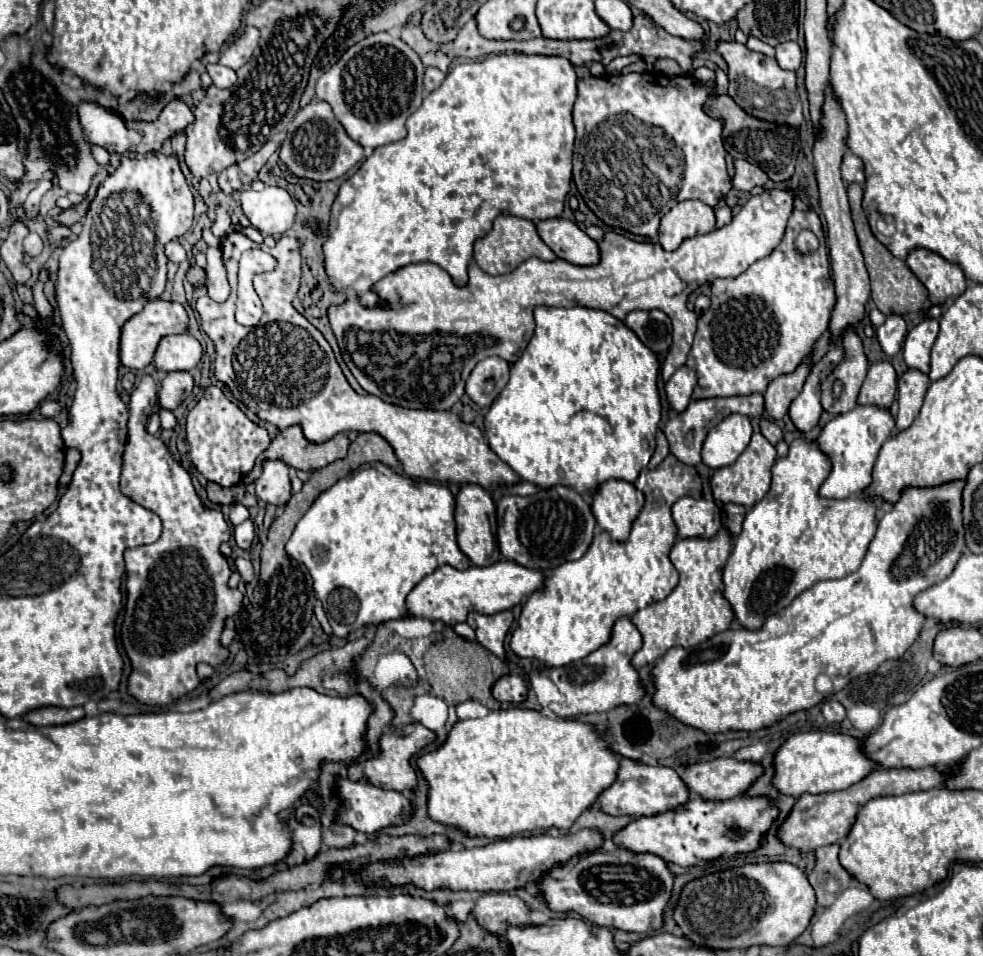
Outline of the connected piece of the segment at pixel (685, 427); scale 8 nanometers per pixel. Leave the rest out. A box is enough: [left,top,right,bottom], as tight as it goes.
[664,393,764,465]

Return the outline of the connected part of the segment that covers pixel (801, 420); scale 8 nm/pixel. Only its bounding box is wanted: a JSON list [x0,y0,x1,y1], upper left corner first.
[788,347,842,433]

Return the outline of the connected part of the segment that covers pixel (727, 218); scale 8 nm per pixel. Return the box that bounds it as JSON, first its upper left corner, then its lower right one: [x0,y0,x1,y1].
[716,205,732,229]

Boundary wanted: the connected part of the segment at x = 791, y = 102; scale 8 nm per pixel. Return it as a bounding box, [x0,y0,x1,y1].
[718,41,802,127]

